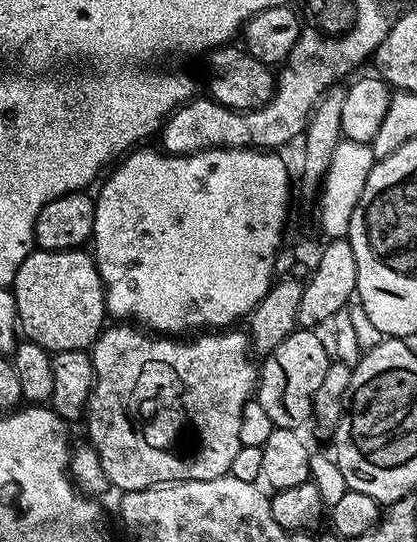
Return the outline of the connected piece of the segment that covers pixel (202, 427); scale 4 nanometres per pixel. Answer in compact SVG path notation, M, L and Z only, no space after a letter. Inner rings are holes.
M131 323L111 324L104 328L89 350L95 372L95 386L87 401L85 414L86 440L100 457L100 463L104 468L104 475L106 475L108 482L114 487L116 485L119 491L128 493L129 491L148 489L154 485L168 485L171 481L208 481L228 476L231 472L233 458L237 455L240 447L241 411L245 407L245 403L252 400L257 389L257 361L254 361L256 358L251 354L252 346L248 334L243 331L241 333L203 331L190 339L176 339L171 335L148 335L142 328Z

